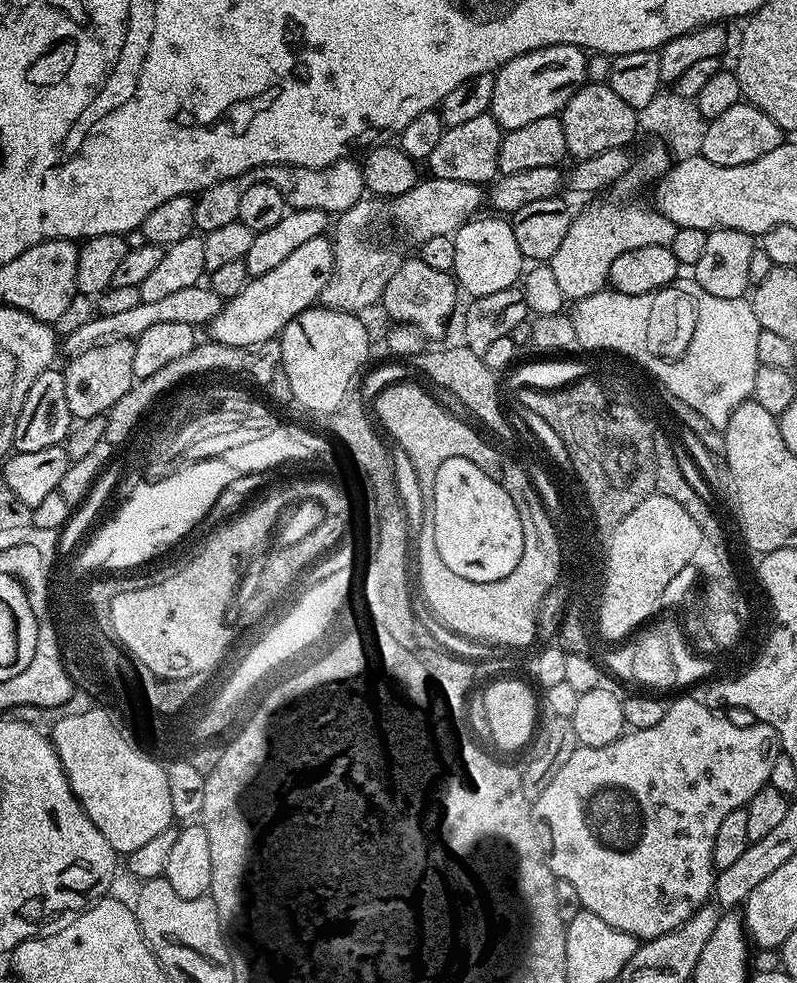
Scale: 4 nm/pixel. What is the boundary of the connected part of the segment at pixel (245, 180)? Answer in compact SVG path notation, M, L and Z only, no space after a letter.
M345 158L334 162L325 168L307 168L293 164L271 164L265 168L256 168L241 176L218 182L210 186L205 192L195 197L194 222L201 233L219 230L229 222L237 220L242 194L254 186L255 183L268 183L282 194L289 209L322 210L329 214L339 214L350 210L359 200L365 199L364 170L352 158Z

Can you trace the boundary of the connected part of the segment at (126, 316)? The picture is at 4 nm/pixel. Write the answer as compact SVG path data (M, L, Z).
M203 283L186 286L183 290L177 290L175 294L161 298L158 302L140 302L138 306L119 314L93 315L93 320L78 325L65 340L63 337L62 352L63 355L65 352L65 357L71 358L94 346L105 344L108 340L132 340L158 322L184 322L193 326L207 326L223 310L225 303L221 296L214 294L211 286L205 286Z

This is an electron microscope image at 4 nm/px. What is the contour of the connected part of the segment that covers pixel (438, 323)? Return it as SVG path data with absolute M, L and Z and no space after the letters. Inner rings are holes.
M404 258L401 259L398 270L394 270L394 278L386 282L382 308L393 316L393 321L418 329L421 336L440 338L444 335L449 320L453 319L456 292L458 293L458 285L452 272L433 270L418 258Z

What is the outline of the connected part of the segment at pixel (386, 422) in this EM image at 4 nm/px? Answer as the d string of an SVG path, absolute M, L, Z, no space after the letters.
M412 383L394 384L382 390L374 401L374 416L379 427L384 432L386 430L389 437L400 436L395 447L408 455L408 460L416 471L418 492L428 492L428 484L437 484L436 472L440 472L448 460L495 461L497 449L493 445L488 445L470 425L463 424L459 415L445 409L431 391L427 392Z

